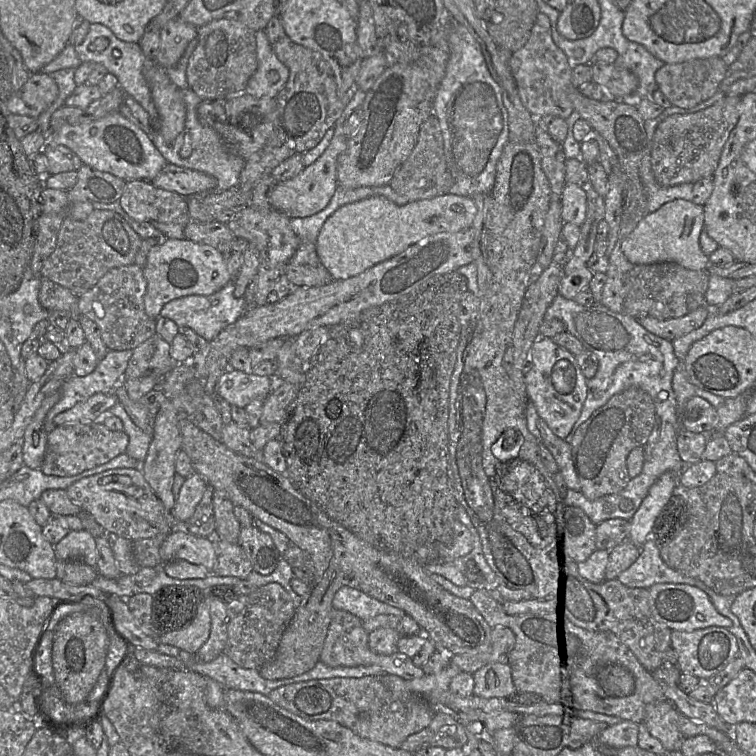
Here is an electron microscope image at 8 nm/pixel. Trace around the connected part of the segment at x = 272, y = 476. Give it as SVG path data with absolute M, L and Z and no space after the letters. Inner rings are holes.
M190 417L181 418L178 422L178 427L182 438L182 449L189 456L194 472L201 475L204 478L204 480L207 482L207 484L210 485L213 489L223 491L235 506L238 505L245 508L248 512L250 512L253 518L257 518L260 521L264 522L265 524L285 534L293 544L298 546L301 550L303 550L306 553L307 560L311 562L313 567L313 580L309 584L308 591L304 596L301 596L302 601L300 605L295 609L294 617L280 640L280 643L274 658L270 662L266 663L261 668L259 668L259 673L261 677L267 680L291 678L310 671L316 665L316 663L320 660L320 654L324 645L325 638L327 636L328 627L331 619L331 613L333 610L333 606L332 606L333 597L335 593L343 586L348 586L351 588L358 589L381 602L384 602L386 604L389 604L391 606L394 606L404 611L406 615L413 618L416 621L416 623L420 626L421 628L420 634L425 634L435 645L437 645L437 650L438 648L443 648L444 651L449 651L450 653L453 653L456 655L476 655L479 653L486 653L487 651L489 651L490 633L492 628L484 620L482 615L478 612L478 610L470 602L469 599L460 598L451 594L446 589L441 587L438 583L436 583L434 580L432 580L430 578L429 572L424 568L424 565L421 562L417 561L416 559L408 555L386 553L375 549L367 542L363 541L355 534L347 530L345 527L343 527L339 523L332 520L330 517L328 517L326 513L324 513L313 502L311 502L308 498L303 496L293 486L290 479L286 476L286 474L280 474L274 471L272 468L267 466L262 460L258 460L252 457L247 457L230 450L222 441L218 441L214 439L211 435L207 434L206 432L201 430L198 426L196 426Z

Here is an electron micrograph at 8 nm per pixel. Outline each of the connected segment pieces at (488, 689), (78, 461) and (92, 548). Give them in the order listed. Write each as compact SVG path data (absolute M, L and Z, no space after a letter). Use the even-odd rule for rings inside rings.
M505 660L490 662L472 673L473 695L482 698L503 698L514 693L511 670Z
M101 421L67 422L49 431L40 469L46 475L75 476L126 453L128 443L129 437L124 431L112 431Z
M85 529L69 531L54 545L54 551L57 560L79 559L89 566L96 566L96 541Z

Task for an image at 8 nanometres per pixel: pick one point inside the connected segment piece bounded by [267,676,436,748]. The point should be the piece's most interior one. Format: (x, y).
(365, 705)

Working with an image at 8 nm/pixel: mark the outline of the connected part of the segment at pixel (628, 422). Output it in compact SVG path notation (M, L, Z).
M639 387L613 395L582 423L570 440L572 459L581 492L590 500L620 493L631 477L627 458L637 447L644 447L656 423L656 406L651 396Z

